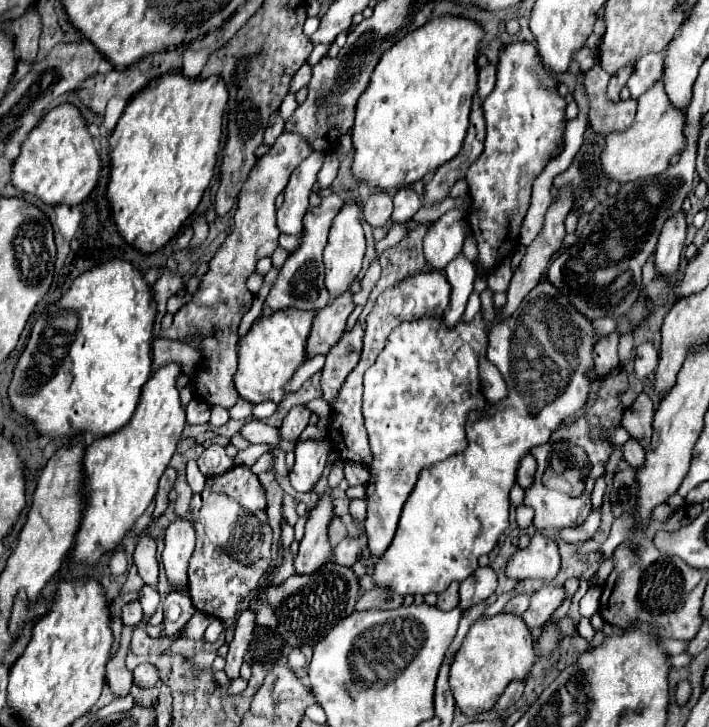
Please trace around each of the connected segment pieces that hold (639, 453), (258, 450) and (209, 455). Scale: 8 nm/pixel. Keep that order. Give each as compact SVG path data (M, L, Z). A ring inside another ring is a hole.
M630 439L630 441L624 445L624 459L628 461L630 467L634 467L634 469L640 467L642 461L644 461L644 449L642 449L642 445L640 445L638 441Z
M256 444L251 445L245 450L241 450L234 458L234 465L245 465L252 467L257 459L264 453L270 452L268 445Z
M212 445L208 447L200 457L198 457L198 467L200 467L200 473L202 475L220 475L220 473L226 473L232 469L232 459L224 453L224 449L220 445ZM220 449L220 453L218 453Z

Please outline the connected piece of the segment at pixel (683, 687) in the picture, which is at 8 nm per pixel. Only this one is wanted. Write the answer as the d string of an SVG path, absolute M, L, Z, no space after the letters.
M680 681L680 683L676 685L676 703L678 703L680 707L686 705L688 699L690 699L690 695L692 695L692 685L690 685L690 681Z

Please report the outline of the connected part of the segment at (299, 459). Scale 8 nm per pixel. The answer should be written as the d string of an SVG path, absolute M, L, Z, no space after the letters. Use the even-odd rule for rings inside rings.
M302 441L296 445L296 463L290 473L290 483L300 493L310 493L326 467L330 443L328 441Z

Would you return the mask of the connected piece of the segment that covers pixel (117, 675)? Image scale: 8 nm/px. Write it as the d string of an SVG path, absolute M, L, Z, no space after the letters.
M124 627L124 631L122 631L122 645L120 645L118 653L114 655L114 659L106 667L106 683L108 683L108 687L112 689L112 693L116 697L126 697L128 691L130 691L130 687L132 687L132 673L124 665L132 629L134 627Z

